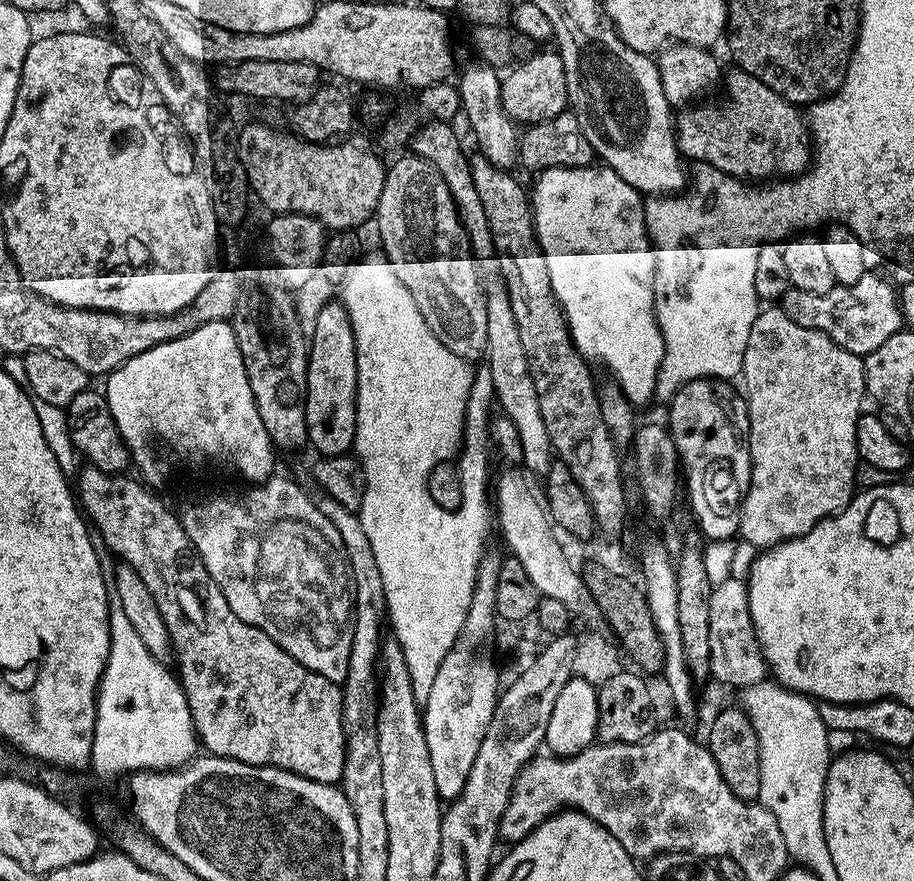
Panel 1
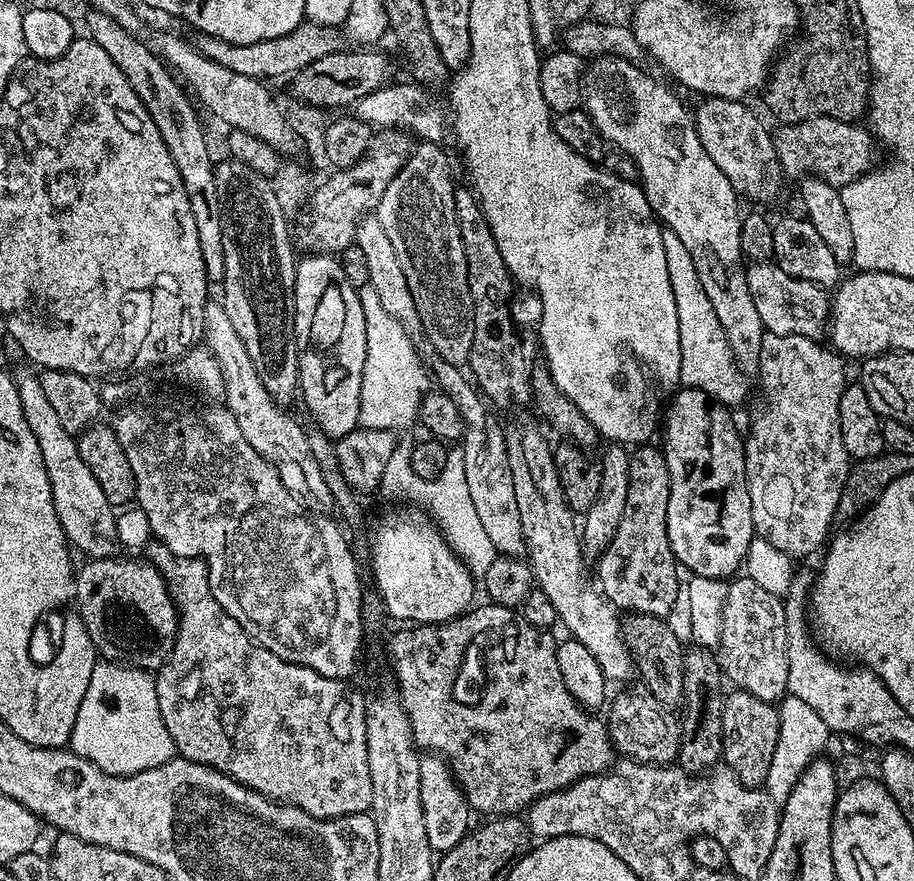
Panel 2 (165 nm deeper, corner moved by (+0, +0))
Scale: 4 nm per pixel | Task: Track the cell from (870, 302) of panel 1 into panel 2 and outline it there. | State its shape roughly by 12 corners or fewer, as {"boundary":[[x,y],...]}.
{"boundary":[[774,262],[747,265],[765,333],[825,335],[830,296]]}

